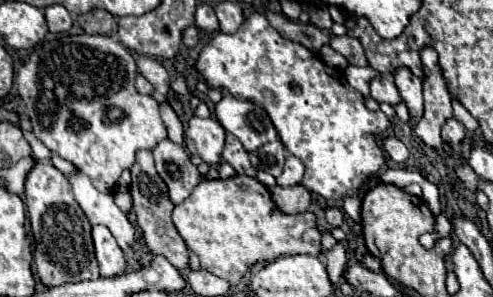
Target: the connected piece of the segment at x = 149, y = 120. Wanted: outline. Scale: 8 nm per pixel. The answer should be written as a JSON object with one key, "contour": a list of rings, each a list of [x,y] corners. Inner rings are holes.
{"contour":[[[48,34],[40,44],[38,48],[34,48],[32,56],[28,58],[26,64],[22,64],[22,68],[16,72],[16,88],[18,88],[18,94],[20,98],[24,100],[24,106],[26,106],[26,114],[30,116],[30,122],[32,122],[32,132],[34,136],[44,142],[54,154],[70,160],[76,168],[80,168],[80,172],[84,172],[90,182],[100,190],[100,192],[112,192],[114,186],[116,186],[116,180],[120,178],[120,174],[126,170],[126,168],[132,168],[134,164],[134,152],[142,150],[142,148],[148,148],[152,150],[160,140],[166,138],[166,126],[160,118],[160,112],[158,112],[158,106],[154,102],[152,96],[142,96],[134,90],[134,74],[136,74],[136,62],[132,58],[132,54],[116,40],[116,38],[110,38],[110,36],[90,36],[90,34],[80,34],[80,36],[72,36],[72,34]]]}

